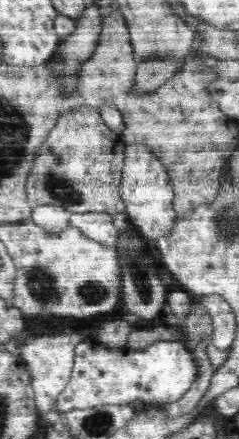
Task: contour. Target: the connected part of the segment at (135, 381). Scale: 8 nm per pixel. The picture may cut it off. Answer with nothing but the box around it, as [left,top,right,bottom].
[56,340,196,414]

